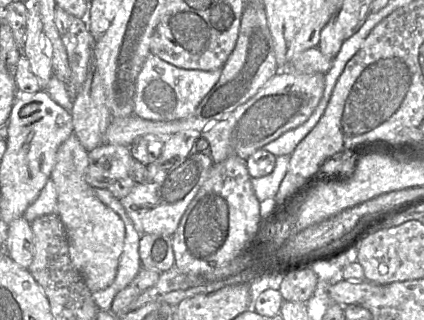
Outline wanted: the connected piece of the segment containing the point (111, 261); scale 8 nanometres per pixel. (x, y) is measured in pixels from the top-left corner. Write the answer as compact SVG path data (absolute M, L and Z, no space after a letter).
M73 133L58 148L51 179L57 191L57 215L67 233L70 260L89 290L95 293L115 280L126 233L122 219L97 198L86 182L88 164L88 152Z

